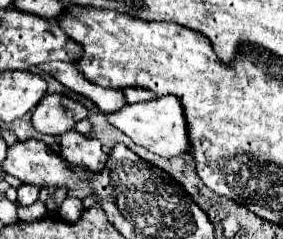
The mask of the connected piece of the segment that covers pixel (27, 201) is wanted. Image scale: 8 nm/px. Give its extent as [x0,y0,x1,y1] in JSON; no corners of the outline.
[17,183,39,205]

